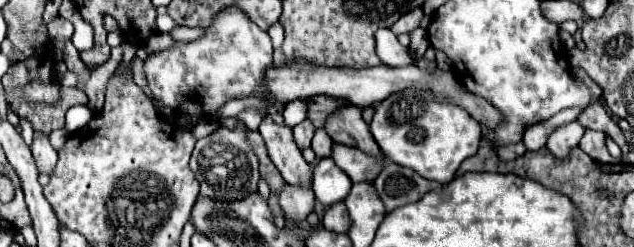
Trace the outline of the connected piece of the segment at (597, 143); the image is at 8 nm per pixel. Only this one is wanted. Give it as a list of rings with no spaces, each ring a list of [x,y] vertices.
[[[590,129],[580,139],[580,145],[578,147],[584,153],[588,153],[594,161],[598,161],[598,163],[616,163],[616,159],[610,157],[610,153],[608,153],[608,149],[604,145],[604,139],[606,139],[606,135],[602,131],[592,131]]]

